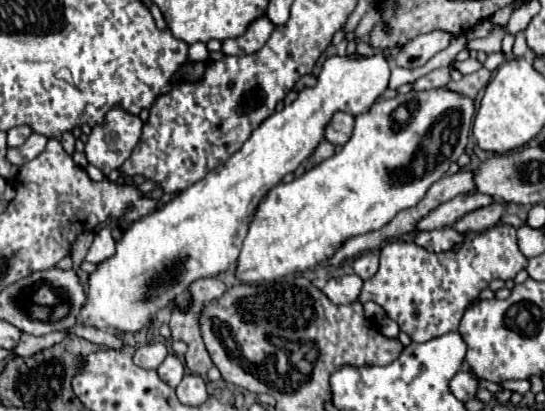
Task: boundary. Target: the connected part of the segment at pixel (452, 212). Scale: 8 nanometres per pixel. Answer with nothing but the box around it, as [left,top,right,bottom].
[417,191,495,231]

